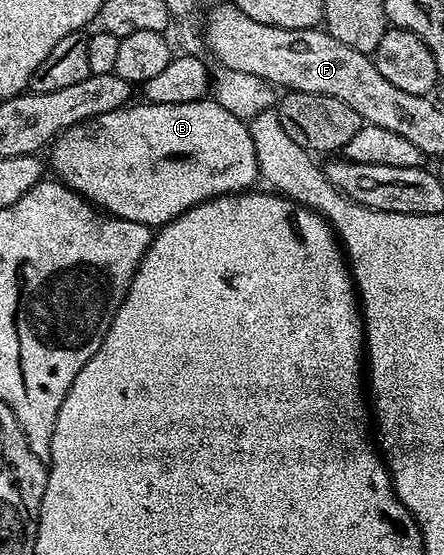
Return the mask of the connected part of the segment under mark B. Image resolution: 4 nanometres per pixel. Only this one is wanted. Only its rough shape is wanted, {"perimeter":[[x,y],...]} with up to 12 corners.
{"perimeter":[[213,98],[67,128],[53,175],[161,226],[253,189],[249,123]]}

